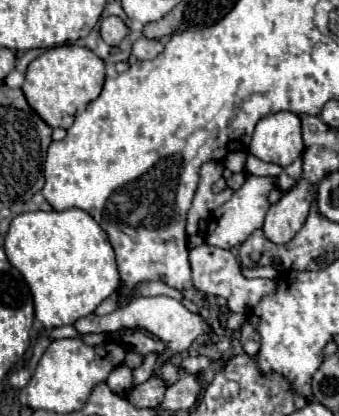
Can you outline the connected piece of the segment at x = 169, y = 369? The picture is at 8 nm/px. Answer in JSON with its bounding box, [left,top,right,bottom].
[159,362,178,386]

